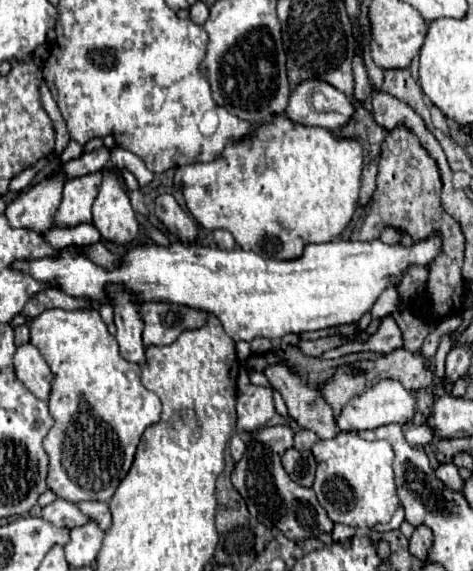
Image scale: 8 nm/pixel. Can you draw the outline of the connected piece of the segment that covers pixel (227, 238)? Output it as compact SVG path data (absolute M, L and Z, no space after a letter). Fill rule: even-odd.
M213 230L213 240L219 248L225 248L225 250L235 248L235 238L227 230Z

